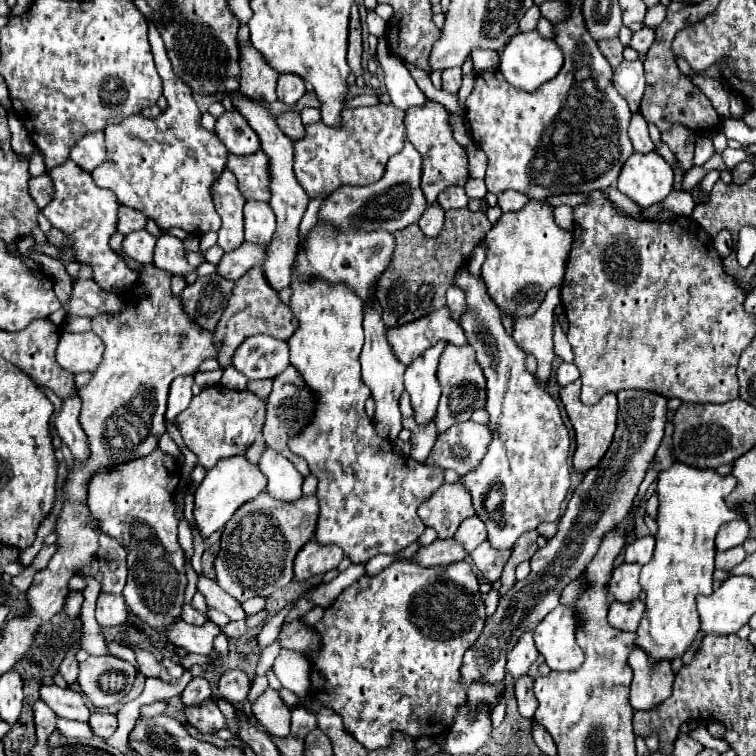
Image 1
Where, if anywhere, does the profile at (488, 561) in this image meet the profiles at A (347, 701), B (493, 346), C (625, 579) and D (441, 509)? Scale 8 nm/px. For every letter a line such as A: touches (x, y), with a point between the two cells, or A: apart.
A: touches (475, 570)
B: touches (497, 547)
C: apart
D: apart

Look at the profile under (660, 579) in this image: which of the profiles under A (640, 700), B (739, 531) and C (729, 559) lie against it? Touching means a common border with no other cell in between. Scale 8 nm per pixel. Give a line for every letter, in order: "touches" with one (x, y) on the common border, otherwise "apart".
A: touches (645, 652)
B: touches (718, 530)
C: touches (714, 560)

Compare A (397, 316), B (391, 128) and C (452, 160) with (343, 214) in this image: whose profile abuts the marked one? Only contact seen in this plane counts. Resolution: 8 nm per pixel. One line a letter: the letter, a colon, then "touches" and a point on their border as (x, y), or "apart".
A: touches (405, 227)
B: touches (376, 180)
C: touches (421, 169)

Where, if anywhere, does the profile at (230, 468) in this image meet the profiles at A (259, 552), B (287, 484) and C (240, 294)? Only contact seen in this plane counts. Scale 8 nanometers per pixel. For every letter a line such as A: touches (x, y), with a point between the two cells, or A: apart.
A: touches (242, 504)
B: touches (262, 475)
C: apart

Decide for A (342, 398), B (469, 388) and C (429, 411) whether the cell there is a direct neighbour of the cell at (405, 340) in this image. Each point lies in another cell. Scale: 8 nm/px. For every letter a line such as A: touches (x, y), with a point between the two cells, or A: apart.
A: apart
B: touches (456, 344)
C: touches (426, 350)

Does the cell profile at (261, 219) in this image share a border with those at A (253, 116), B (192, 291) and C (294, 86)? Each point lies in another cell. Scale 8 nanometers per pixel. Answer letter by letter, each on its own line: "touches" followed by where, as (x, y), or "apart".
A: touches (275, 220)
B: apart
C: apart

